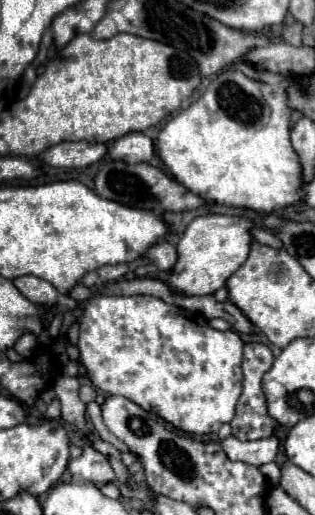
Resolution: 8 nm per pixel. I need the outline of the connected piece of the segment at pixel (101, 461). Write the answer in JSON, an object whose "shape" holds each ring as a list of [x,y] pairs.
{"shape":[[[86,447],[78,459],[72,459],[68,463],[68,471],[74,481],[82,481],[82,483],[100,485],[116,479],[112,467],[108,465],[108,459],[102,453],[96,453],[96,449],[92,447]]]}

